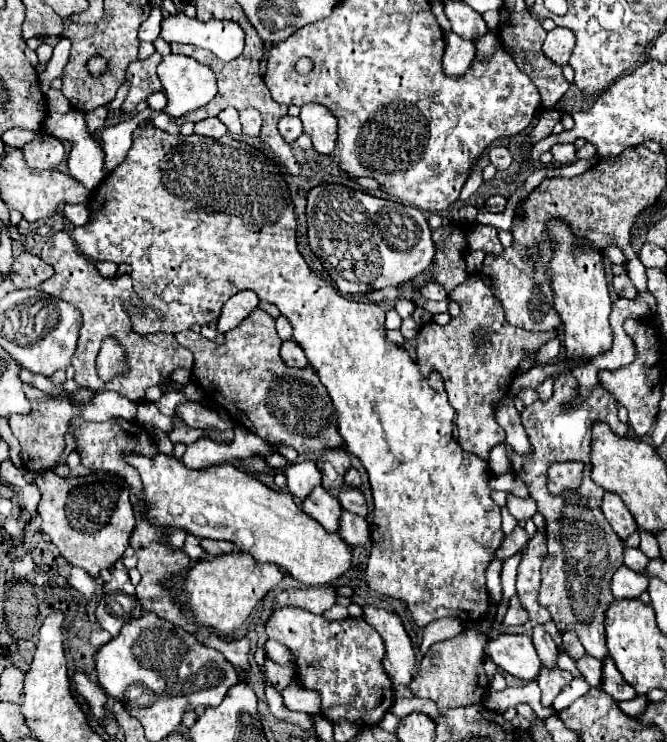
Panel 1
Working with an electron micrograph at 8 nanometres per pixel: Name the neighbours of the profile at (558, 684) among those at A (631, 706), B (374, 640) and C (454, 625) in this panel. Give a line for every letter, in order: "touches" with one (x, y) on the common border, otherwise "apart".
A: apart
B: apart
C: apart

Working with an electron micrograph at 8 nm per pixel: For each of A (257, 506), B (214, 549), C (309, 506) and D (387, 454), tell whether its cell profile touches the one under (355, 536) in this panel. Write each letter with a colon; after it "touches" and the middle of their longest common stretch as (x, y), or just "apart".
A: touches (344, 541)
B: apart
C: touches (339, 521)
D: touches (370, 533)

